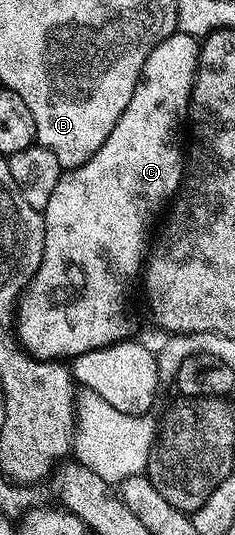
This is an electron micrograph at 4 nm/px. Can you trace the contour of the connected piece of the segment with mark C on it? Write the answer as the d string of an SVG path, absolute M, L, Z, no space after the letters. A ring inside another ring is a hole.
M176 31L164 42L148 54L148 62L144 62L144 70L140 70L140 78L136 82L136 90L132 90L132 102L124 106L124 114L120 114L120 122L112 126L112 134L104 138L104 146L88 158L80 166L63 171L60 182L56 182L56 190L52 190L52 198L48 198L48 206L42 217L44 226L44 258L36 270L34 279L26 287L16 305L16 335L18 343L38 359L57 360L61 358L73 358L84 354L86 351L92 351L94 348L108 347L119 340L127 339L130 332L130 316L126 313L126 292L136 288L136 281L144 268L144 261L148 255L148 241L150 236L150 223L154 220L154 215L158 212L158 204L165 205L177 193L182 185L184 175L184 121L187 119L190 111L190 91L194 85L194 71L198 69L198 50L200 44L197 39L183 32Z

